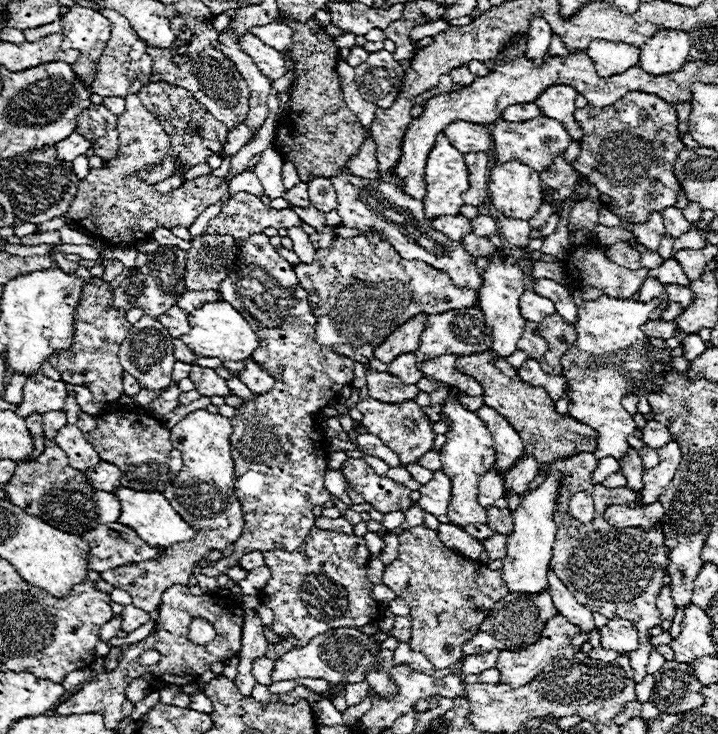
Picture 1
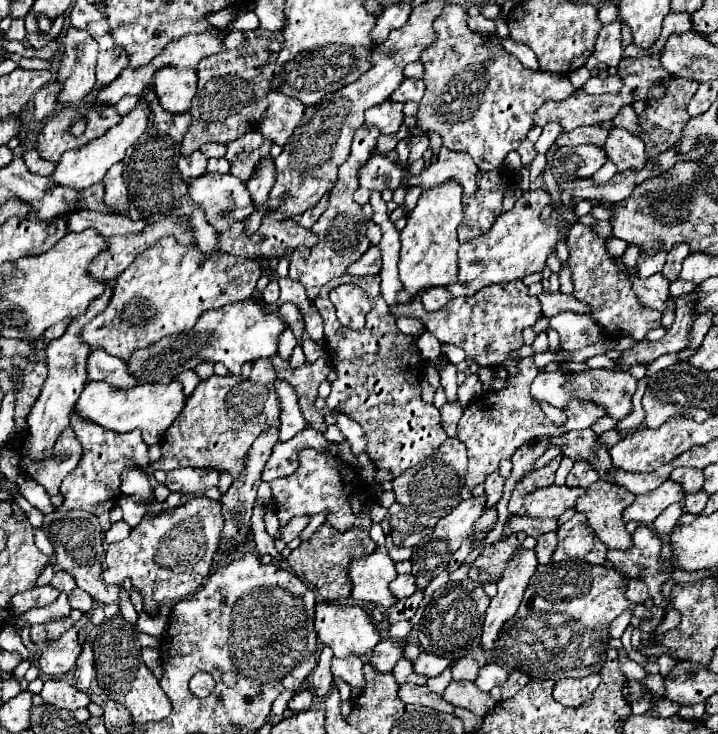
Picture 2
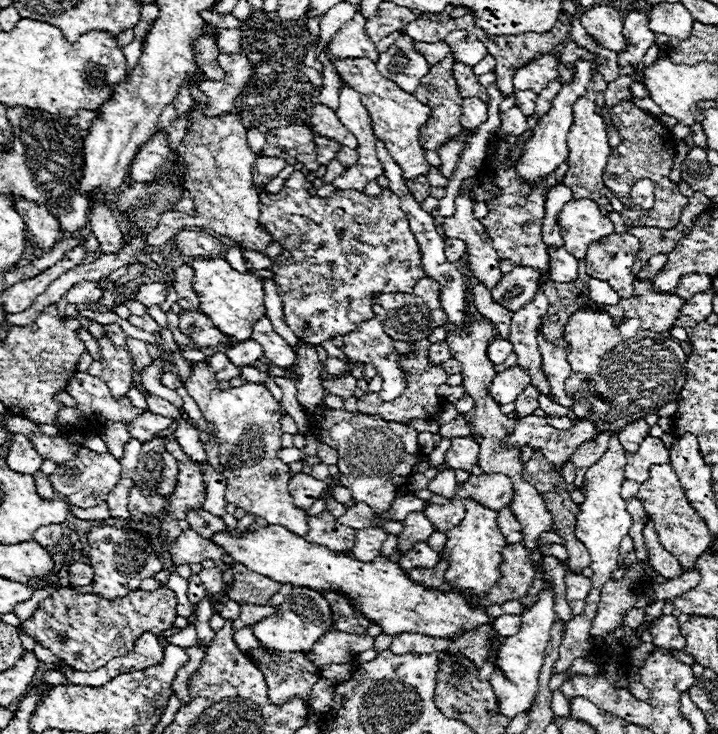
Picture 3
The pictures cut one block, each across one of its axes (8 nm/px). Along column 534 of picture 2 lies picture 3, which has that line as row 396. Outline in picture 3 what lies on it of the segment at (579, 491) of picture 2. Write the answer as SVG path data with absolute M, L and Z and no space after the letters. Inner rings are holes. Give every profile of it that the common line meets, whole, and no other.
M512 366L494 376L492 386L490 386L490 396L498 404L508 404L508 402L514 402L522 394L524 386L528 384L530 384L530 376L524 374L522 368Z

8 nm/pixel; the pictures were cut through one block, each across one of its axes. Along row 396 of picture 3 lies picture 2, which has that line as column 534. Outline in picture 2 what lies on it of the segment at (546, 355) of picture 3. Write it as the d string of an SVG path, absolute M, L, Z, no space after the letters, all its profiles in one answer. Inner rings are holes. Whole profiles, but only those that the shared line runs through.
M520 550L518 556L514 556L510 562L506 562L504 578L498 584L498 594L492 598L490 608L486 612L484 620L484 634L482 634L482 646L486 652L486 662L490 664L494 660L494 642L498 640L498 634L502 626L514 618L524 588L528 586L528 580L536 572L538 560L534 556L534 550Z

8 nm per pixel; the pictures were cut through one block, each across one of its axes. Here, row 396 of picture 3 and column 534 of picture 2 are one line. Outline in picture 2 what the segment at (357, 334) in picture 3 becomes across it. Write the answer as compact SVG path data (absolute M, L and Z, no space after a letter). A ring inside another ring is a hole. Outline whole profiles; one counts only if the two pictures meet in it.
M586 370L586 372L578 372L578 374L562 374L562 372L540 372L536 376L536 380L532 382L532 396L538 402L548 402L556 408L566 408L566 404L576 398L576 400L598 400L598 404L602 404L608 412L608 416L622 420L632 412L632 396L636 392L636 384L638 380L630 374L630 372L614 372L614 370Z

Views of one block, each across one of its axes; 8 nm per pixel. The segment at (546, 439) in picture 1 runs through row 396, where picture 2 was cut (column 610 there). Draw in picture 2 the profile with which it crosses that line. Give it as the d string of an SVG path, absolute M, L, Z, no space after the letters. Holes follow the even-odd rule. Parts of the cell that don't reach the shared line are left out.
M598 480L588 488L586 496L578 500L576 512L584 512L588 516L590 526L610 550L626 552L632 548L632 540L626 532L626 524L622 522L622 512L634 502L634 498L636 496L624 486Z

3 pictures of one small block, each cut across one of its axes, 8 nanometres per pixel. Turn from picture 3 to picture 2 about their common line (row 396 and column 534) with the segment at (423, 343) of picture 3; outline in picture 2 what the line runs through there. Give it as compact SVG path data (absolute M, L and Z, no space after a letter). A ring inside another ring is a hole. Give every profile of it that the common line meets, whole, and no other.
M524 358L520 364L520 374L508 378L504 390L486 392L478 400L474 400L462 414L458 422L458 440L462 440L468 448L468 472L466 472L466 488L474 488L482 484L494 470L498 470L500 460L512 458L512 454L526 442L540 436L562 436L566 428L554 424L540 408L540 404L530 394L530 384L538 376L538 366L532 358Z

